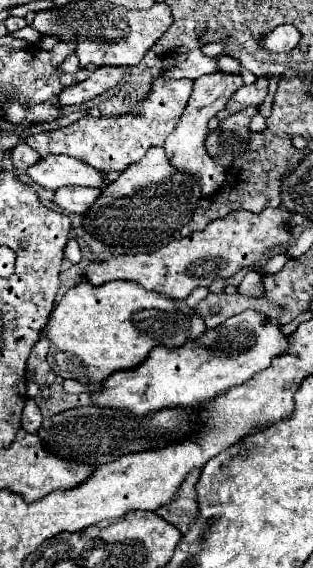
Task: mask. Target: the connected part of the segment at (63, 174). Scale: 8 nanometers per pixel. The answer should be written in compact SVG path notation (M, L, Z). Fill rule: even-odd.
M49 155L41 159L35 167L27 169L27 175L45 189L59 189L65 185L83 185L83 187L105 187L107 173L101 173L87 163L67 157L67 155Z

